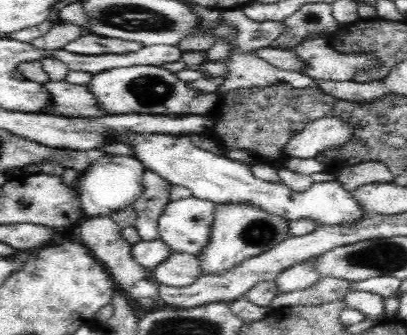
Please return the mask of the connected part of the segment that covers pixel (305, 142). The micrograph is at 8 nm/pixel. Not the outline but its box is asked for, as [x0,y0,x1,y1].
[285,115,353,159]

